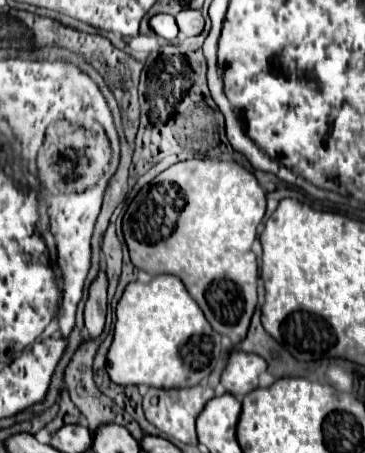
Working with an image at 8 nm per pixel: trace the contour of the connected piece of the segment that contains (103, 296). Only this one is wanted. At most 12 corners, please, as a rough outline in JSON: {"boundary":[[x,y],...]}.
{"boundary":[[101,268],[89,286],[85,328],[97,338],[105,326],[107,276]]}

